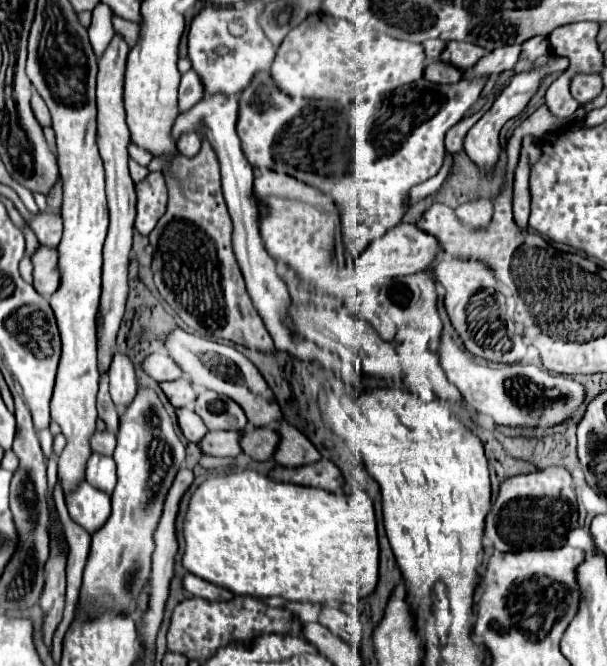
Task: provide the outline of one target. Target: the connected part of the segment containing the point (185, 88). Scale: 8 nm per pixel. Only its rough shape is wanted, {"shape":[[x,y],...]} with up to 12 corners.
{"shape":[[194,69],[182,75],[180,113],[194,107],[204,85]]}

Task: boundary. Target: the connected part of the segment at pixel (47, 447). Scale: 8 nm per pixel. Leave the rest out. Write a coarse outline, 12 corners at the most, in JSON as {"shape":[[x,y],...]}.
{"shape":[[41,431],[40,445],[48,460],[53,452],[54,436]]}

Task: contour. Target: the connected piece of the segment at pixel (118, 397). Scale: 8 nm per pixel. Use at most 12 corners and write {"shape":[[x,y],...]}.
{"shape":[[116,353],[110,365],[110,397],[118,409],[138,393],[132,361]]}

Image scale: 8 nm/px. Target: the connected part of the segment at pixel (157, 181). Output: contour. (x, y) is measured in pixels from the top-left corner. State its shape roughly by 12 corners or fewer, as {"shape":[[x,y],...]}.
{"shape":[[164,175],[136,183],[134,227],[150,235],[168,203]]}

